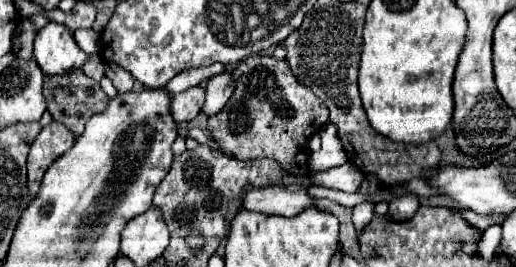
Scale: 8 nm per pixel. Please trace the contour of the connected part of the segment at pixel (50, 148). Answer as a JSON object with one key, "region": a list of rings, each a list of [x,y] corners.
{"region":[[[51,122],[37,134],[27,158],[27,186],[33,196],[37,194],[41,178],[49,164],[57,160],[63,152],[67,152],[73,142],[75,136],[61,122]]]}

